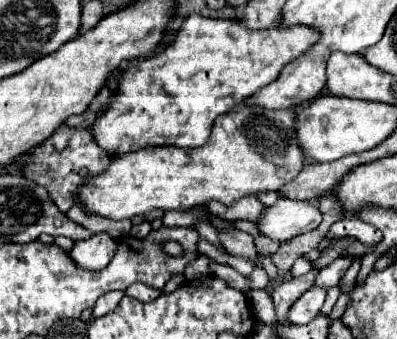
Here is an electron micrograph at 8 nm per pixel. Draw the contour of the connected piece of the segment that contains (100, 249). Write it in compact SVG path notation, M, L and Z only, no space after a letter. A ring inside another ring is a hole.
M93 234L89 240L75 242L69 256L75 260L79 268L85 270L101 270L111 262L111 256L115 254L117 240L109 234Z

